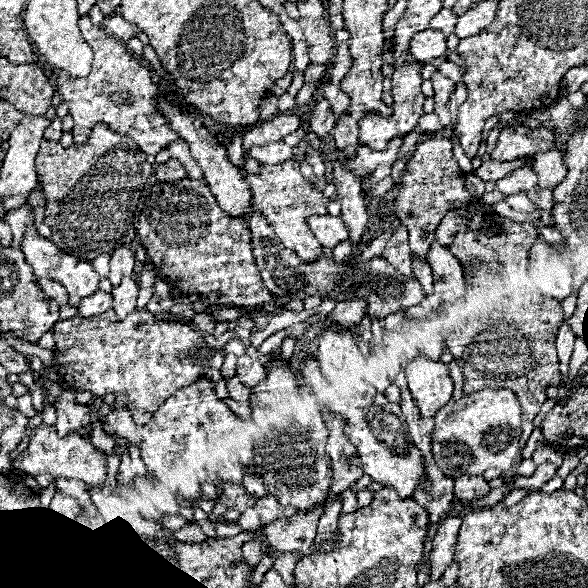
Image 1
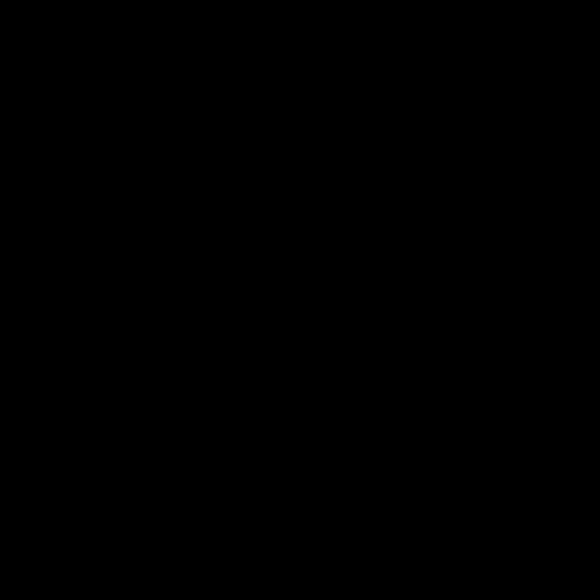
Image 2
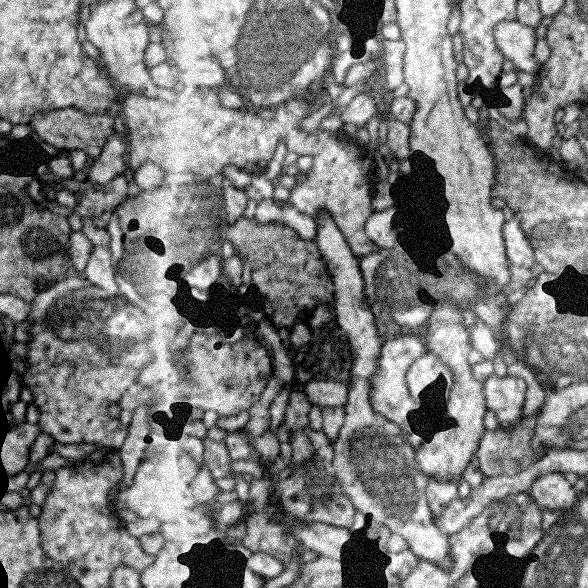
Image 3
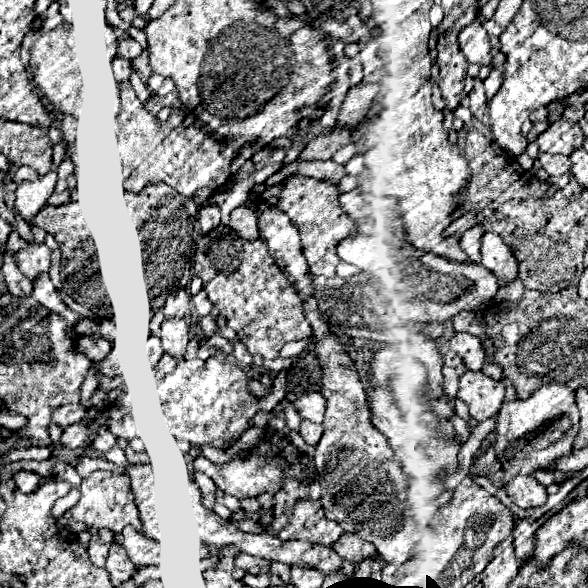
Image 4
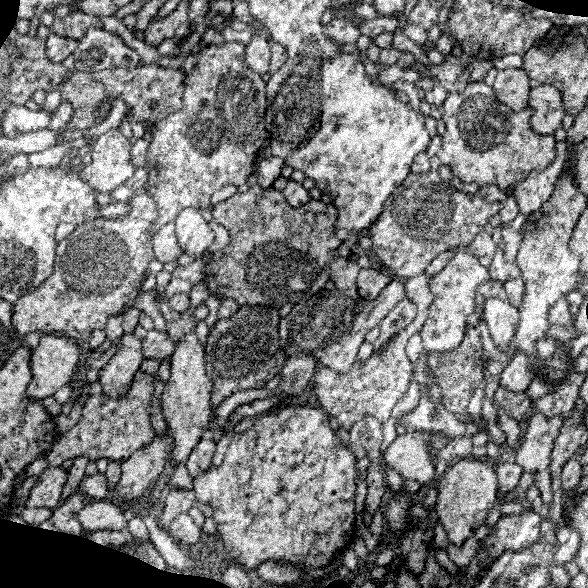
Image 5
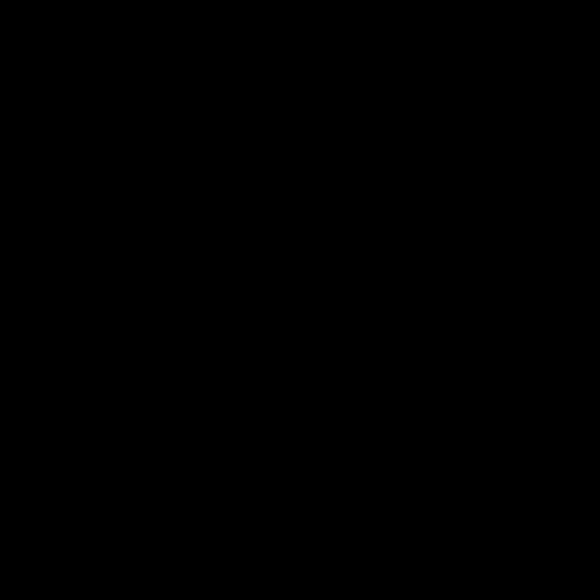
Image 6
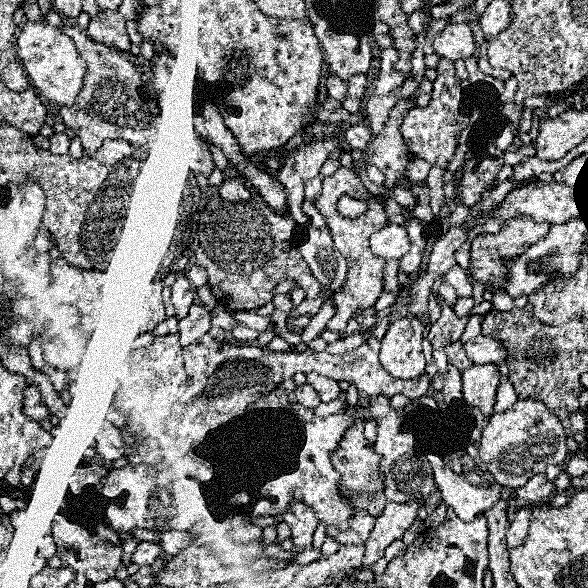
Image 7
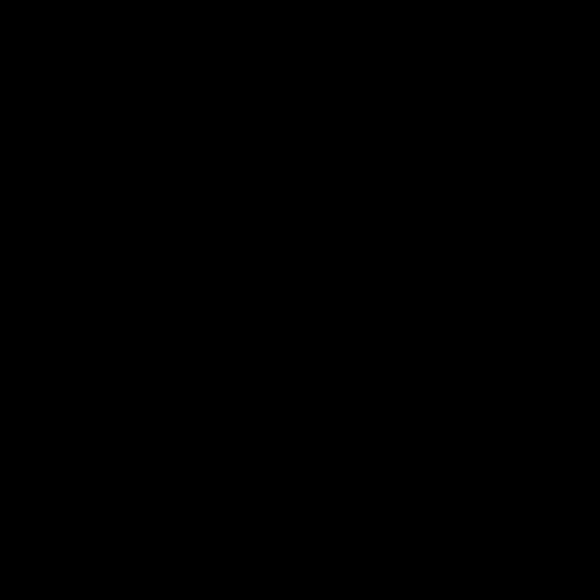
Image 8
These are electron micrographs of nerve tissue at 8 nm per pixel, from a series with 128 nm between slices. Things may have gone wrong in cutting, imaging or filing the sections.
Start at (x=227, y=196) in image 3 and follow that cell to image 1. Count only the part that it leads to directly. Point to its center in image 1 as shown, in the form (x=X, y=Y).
(x=172, y=171)

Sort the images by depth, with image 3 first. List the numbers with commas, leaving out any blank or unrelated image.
3, 4, 1, 7, 5

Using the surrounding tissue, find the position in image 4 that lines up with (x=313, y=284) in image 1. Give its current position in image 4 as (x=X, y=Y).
(x=365, y=307)

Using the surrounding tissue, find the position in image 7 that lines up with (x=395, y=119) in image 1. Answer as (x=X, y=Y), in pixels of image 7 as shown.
(x=440, y=124)

